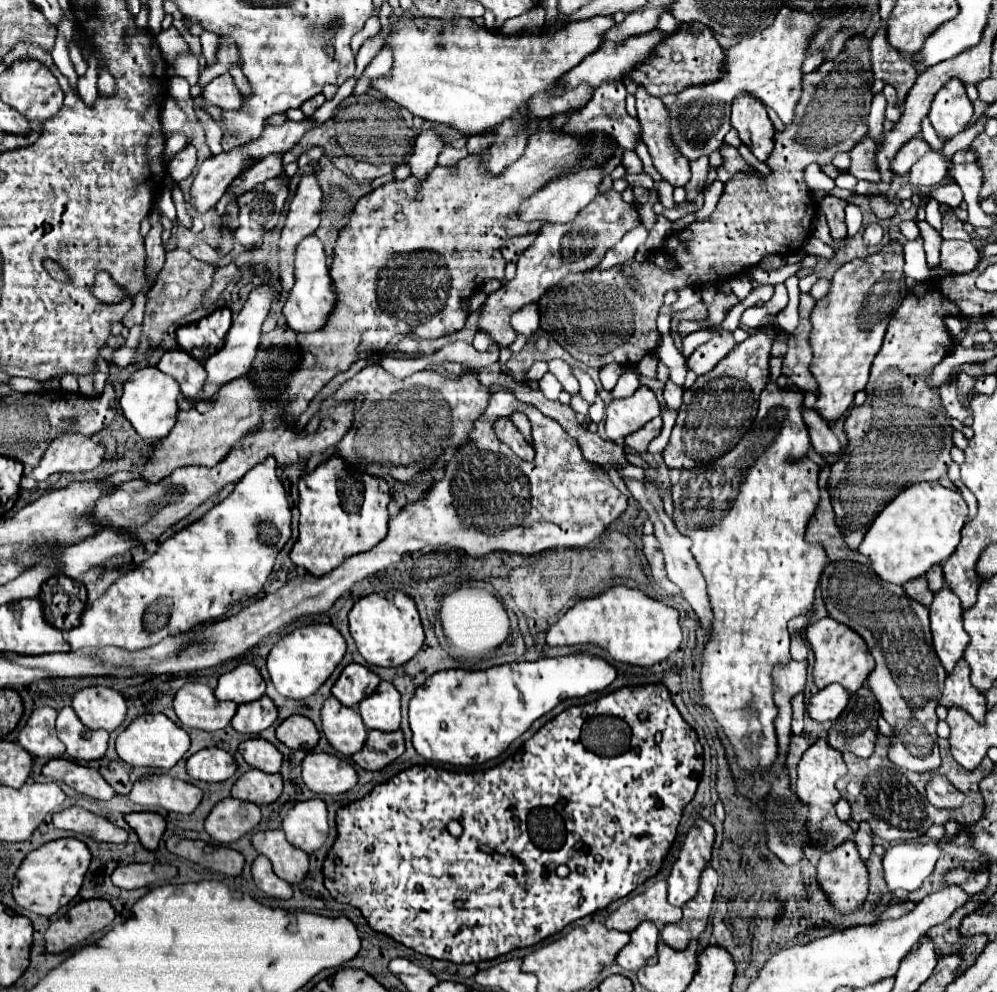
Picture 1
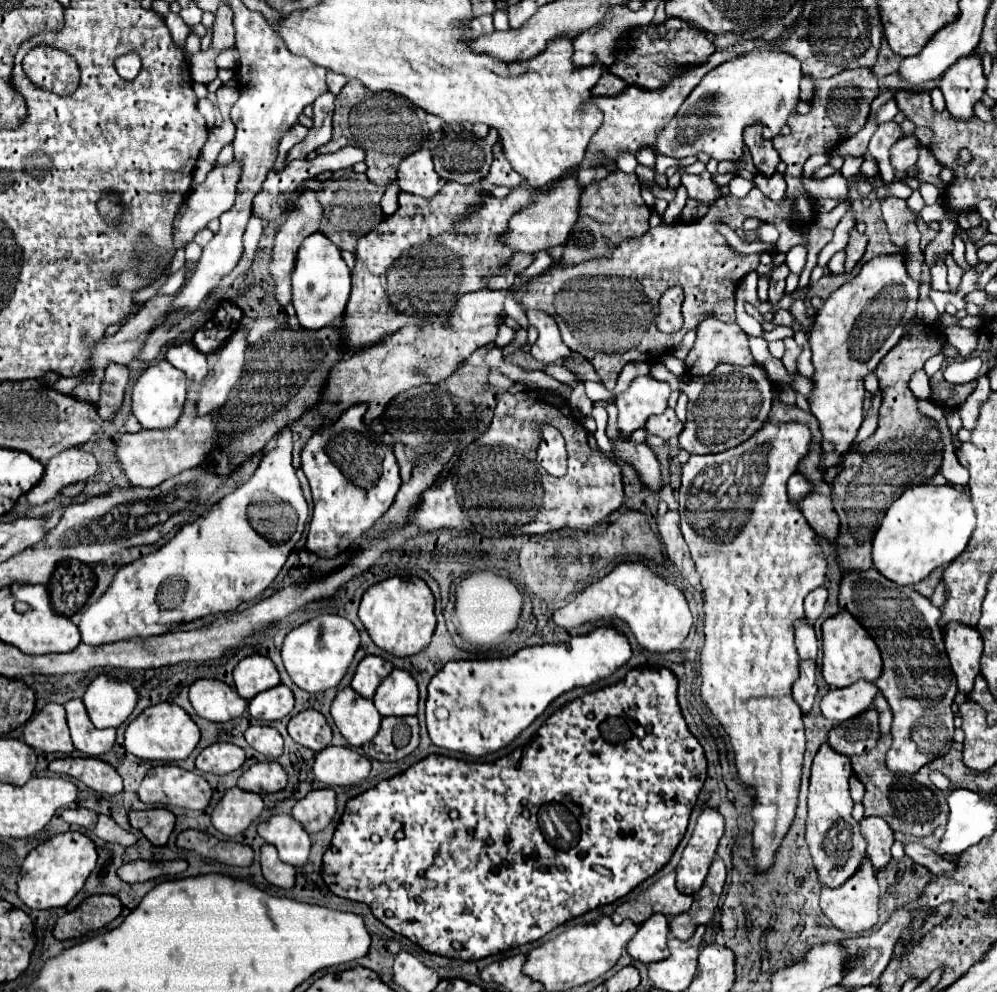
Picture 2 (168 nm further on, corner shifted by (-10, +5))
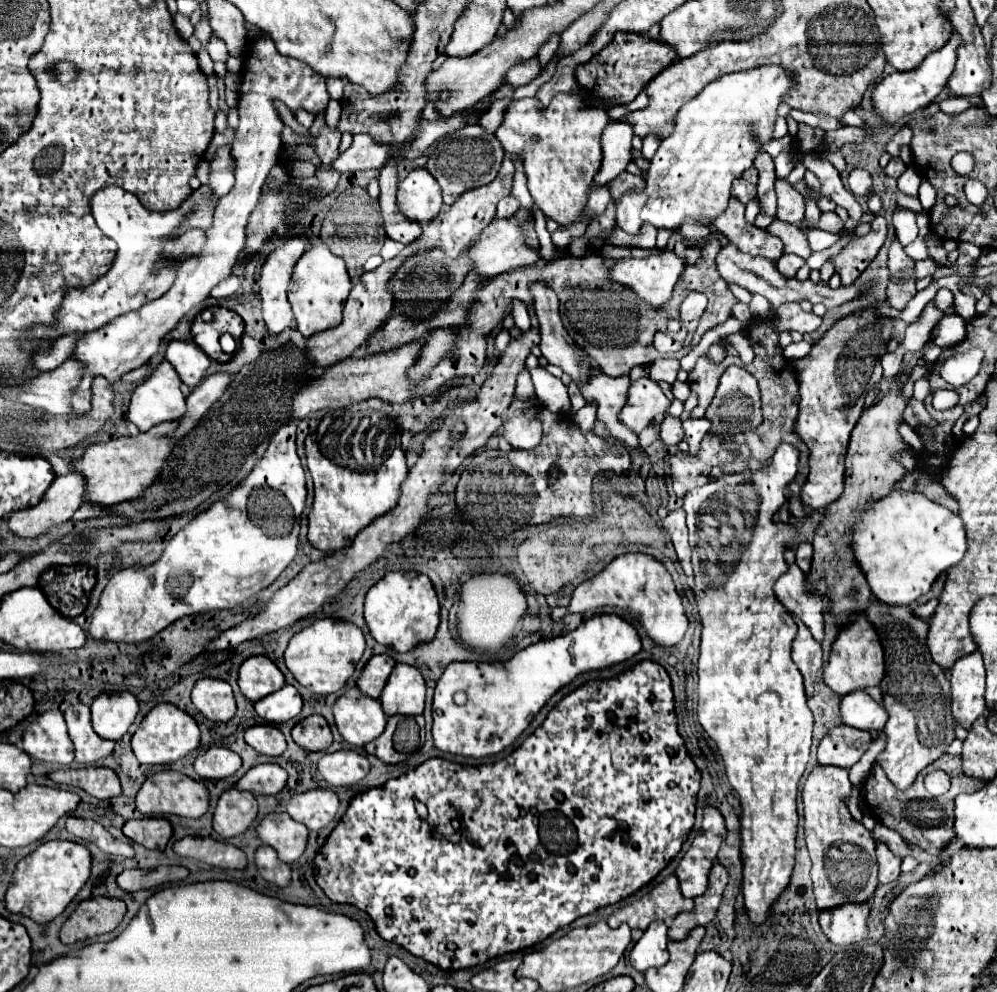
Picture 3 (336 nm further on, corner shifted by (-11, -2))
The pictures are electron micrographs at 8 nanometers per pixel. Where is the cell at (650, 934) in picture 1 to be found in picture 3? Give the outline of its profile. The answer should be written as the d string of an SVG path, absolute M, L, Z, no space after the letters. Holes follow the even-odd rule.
M664 921L652 923L640 941L632 947L632 967L648 971L650 967L662 967L668 961L668 927Z

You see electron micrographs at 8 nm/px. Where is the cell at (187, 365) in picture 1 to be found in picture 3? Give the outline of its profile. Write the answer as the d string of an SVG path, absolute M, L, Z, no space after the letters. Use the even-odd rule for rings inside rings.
M172 341L166 349L166 359L172 363L182 383L188 387L196 387L210 367L210 357L204 355L200 347L184 341Z

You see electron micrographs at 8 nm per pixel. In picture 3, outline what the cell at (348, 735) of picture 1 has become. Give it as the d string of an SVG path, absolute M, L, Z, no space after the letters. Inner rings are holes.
M356 687L344 691L334 705L334 719L340 735L354 747L374 741L386 725L378 699L360 693Z

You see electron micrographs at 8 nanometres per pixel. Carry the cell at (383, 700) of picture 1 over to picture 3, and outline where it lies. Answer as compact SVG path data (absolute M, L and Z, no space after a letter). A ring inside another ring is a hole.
M398 663L392 675L386 681L386 687L380 695L382 709L388 717L392 715L422 715L424 711L424 693L426 683L418 669Z

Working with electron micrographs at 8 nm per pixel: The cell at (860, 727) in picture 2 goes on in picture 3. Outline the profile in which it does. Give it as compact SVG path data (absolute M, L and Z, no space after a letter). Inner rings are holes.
M848 725L834 727L818 745L818 763L850 769L870 747L872 735Z

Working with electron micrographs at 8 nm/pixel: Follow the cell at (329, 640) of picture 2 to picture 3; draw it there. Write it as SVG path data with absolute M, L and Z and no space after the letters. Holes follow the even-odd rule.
M320 619L290 639L288 649L284 653L284 661L288 671L302 687L318 695L330 695L346 685L362 653L364 653L364 635L360 627L348 621Z

